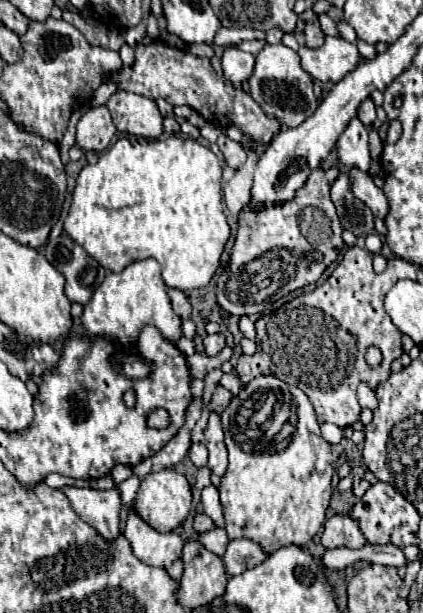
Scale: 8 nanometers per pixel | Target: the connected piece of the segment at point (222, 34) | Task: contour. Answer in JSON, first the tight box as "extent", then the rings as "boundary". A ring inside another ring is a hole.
{"extent":[213,27,265,47],"boundary":[[[221,27],[217,31],[217,37],[213,39],[213,45],[229,47],[229,45],[237,45],[239,41],[253,41],[253,39],[263,39],[263,37],[265,37],[265,33],[255,31],[255,29],[225,29],[225,27]]]}

